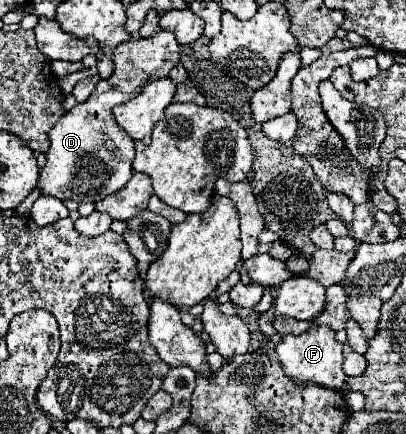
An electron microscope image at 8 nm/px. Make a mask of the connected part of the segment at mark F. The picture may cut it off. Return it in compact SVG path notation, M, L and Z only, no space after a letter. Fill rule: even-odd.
M311 325L301 335L285 335L275 351L285 375L299 385L315 383L327 389L341 389L345 385L347 377L343 373L343 345L335 339L335 331L329 327Z

